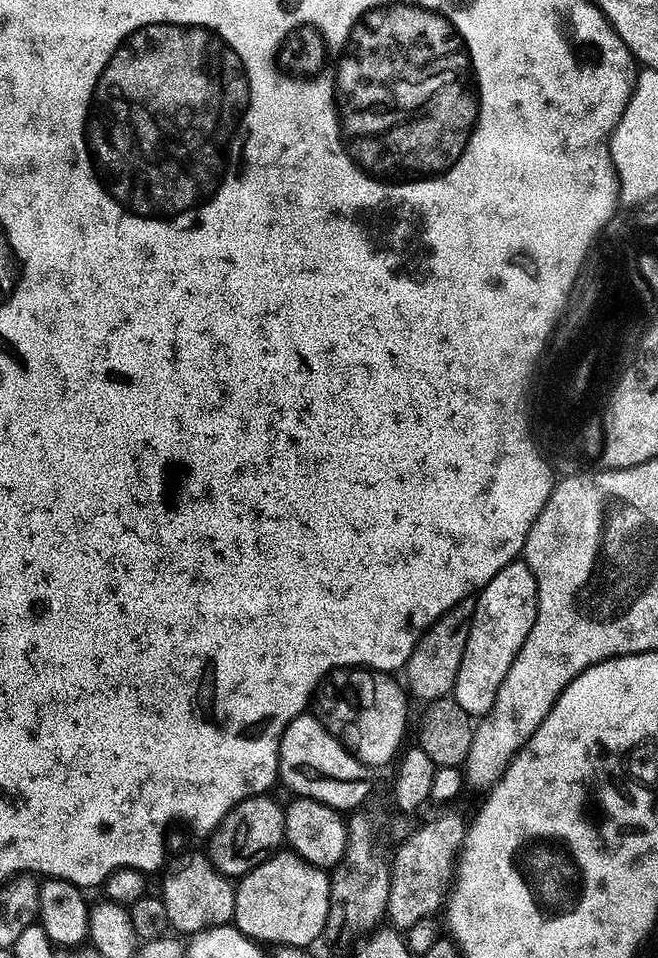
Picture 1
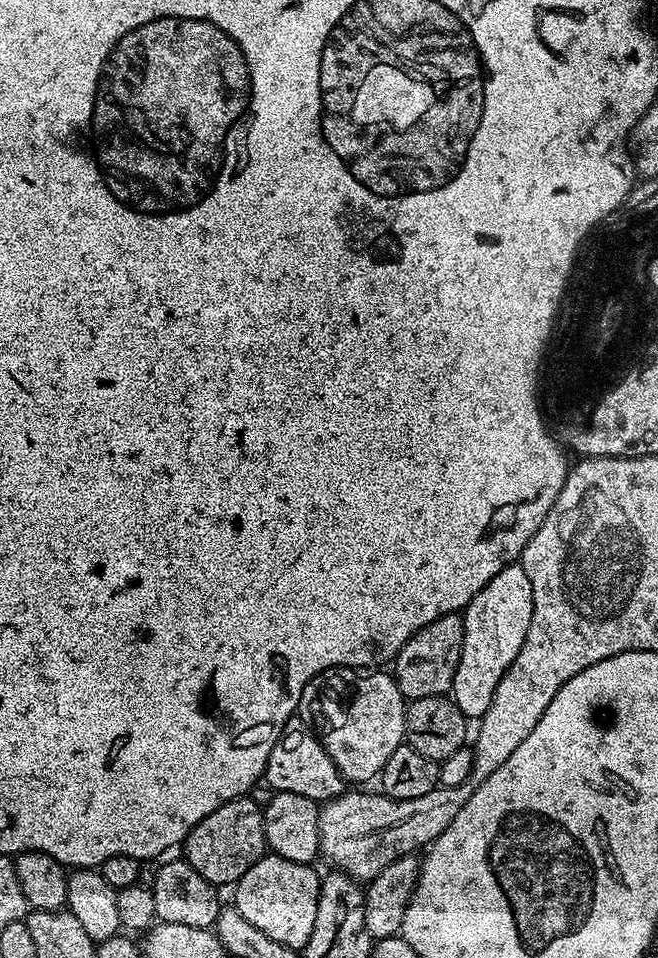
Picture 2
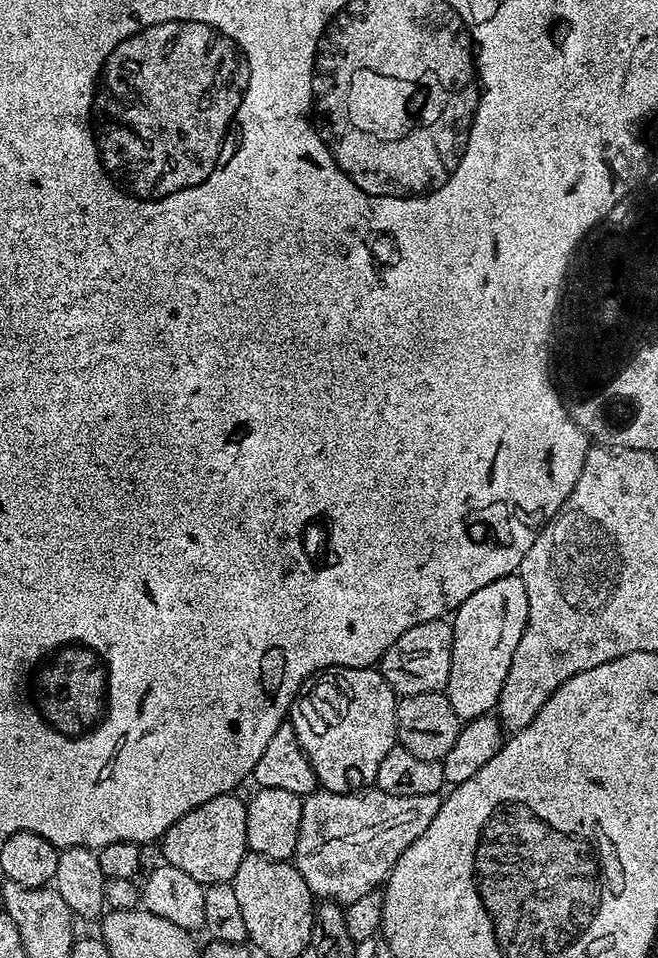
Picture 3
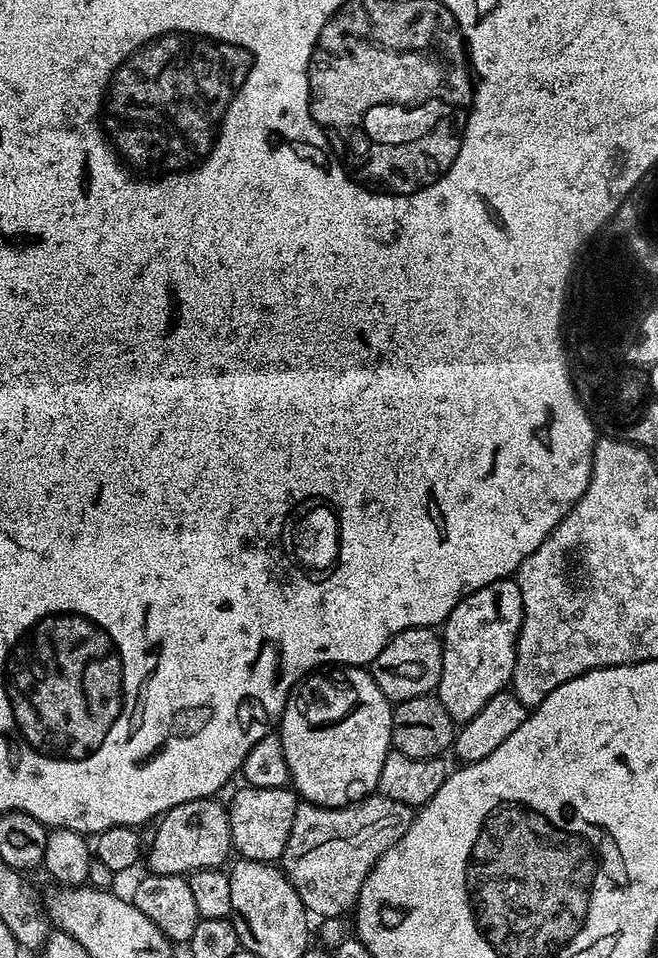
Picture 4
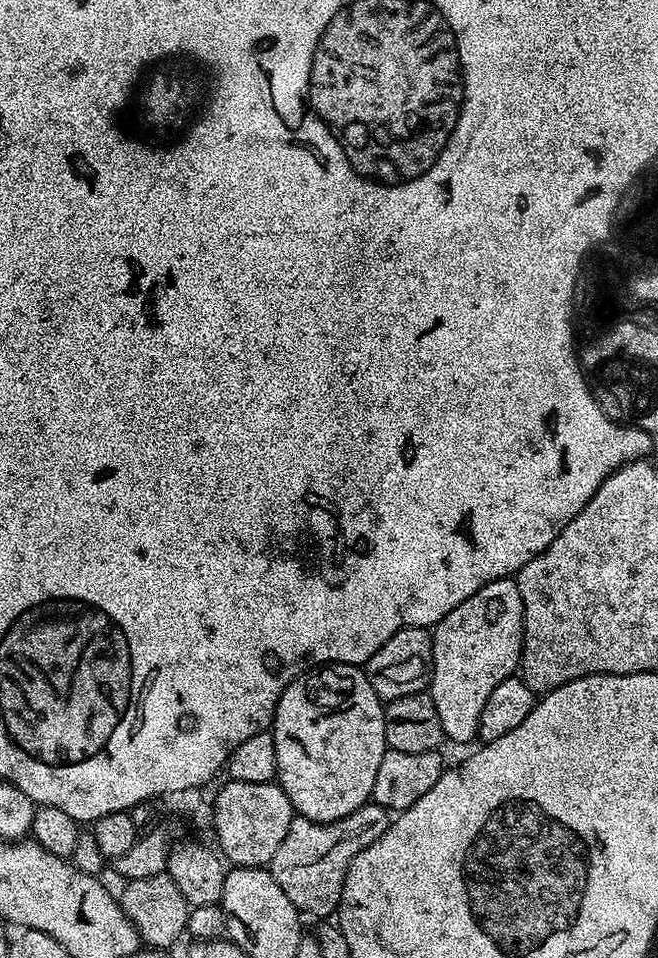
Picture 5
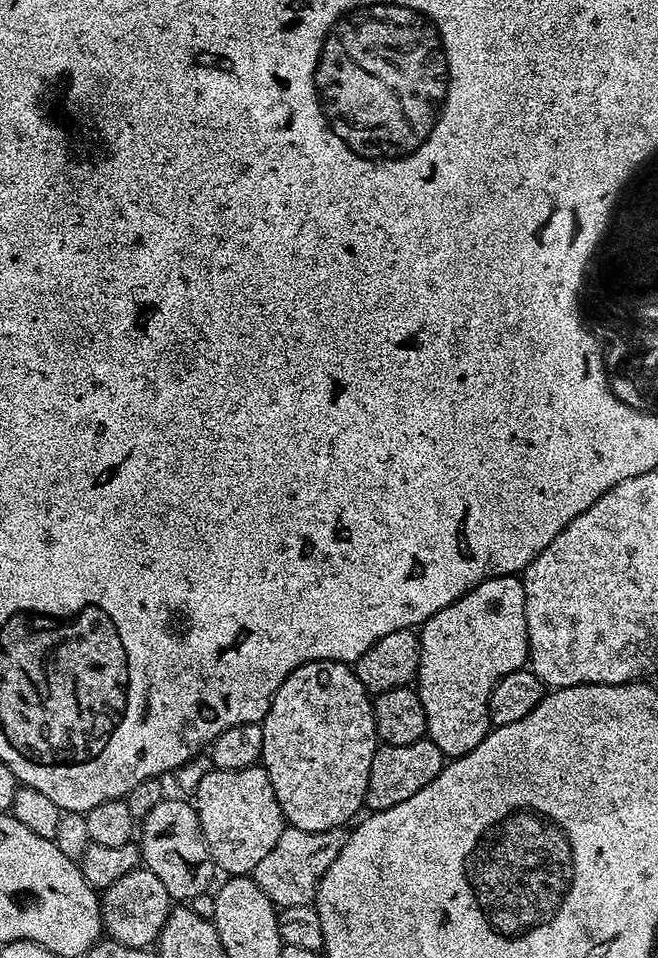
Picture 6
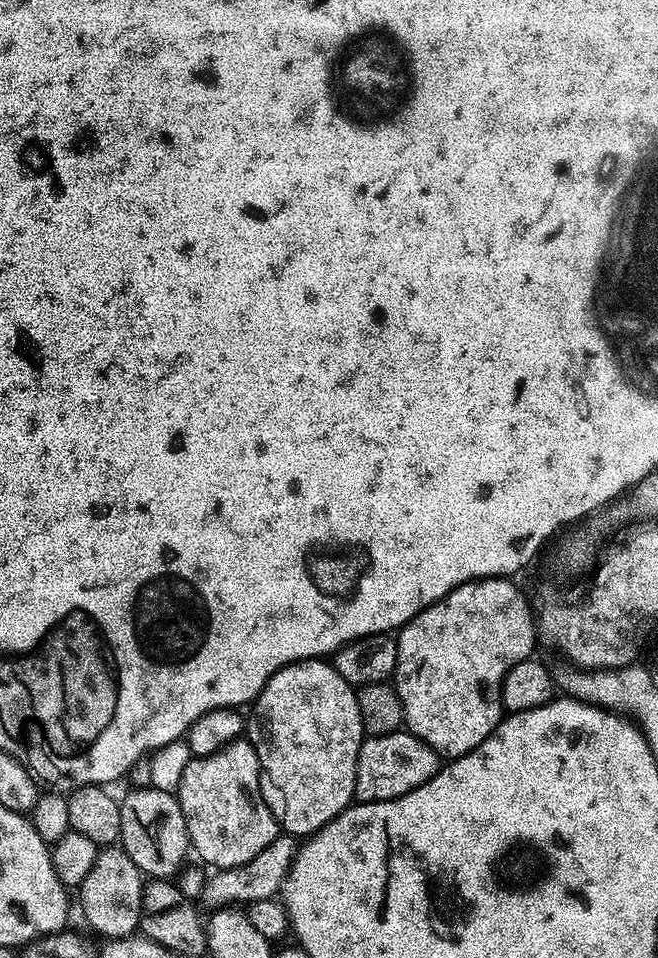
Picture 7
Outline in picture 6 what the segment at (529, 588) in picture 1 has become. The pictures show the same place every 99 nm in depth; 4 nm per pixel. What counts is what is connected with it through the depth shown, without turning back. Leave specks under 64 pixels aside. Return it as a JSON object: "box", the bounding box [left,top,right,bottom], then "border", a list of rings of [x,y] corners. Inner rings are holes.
{"box":[414,575,528,758],"border":[[[519,575],[489,576],[481,584],[475,584],[462,598],[450,602],[450,606],[440,608],[438,614],[434,614],[429,620],[425,620],[418,628],[418,663],[416,665],[414,687],[418,698],[422,702],[422,710],[426,714],[427,739],[432,740],[434,746],[438,746],[438,750],[442,750],[442,754],[446,758],[470,754],[470,750],[474,750],[474,746],[478,746],[478,742],[482,742],[482,738],[486,738],[489,734],[488,699],[494,690],[494,686],[502,678],[506,678],[506,674],[517,672],[519,668],[523,668],[527,664],[528,627],[526,626],[526,594],[524,593],[524,581]]]}

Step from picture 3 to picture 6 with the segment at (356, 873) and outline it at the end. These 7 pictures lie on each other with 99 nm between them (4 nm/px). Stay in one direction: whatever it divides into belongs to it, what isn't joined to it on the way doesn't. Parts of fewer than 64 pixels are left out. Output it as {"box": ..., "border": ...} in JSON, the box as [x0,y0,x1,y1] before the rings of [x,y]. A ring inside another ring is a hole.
{"box":[250,826,345,909],"border":[[[291,826],[285,827],[274,850],[270,850],[270,854],[266,854],[266,858],[254,866],[250,873],[252,880],[277,909],[311,905],[316,899],[316,887],[319,886],[320,879],[326,874],[330,862],[334,862],[342,850],[345,839],[345,833],[340,830],[307,832]]]}

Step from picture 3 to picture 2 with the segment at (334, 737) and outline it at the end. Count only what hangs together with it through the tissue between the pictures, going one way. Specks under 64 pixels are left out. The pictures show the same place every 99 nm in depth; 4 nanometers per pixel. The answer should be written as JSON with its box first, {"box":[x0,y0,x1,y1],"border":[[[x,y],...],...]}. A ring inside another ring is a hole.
{"box":[298,668,406,786],"border":[[[329,668],[320,672],[302,690],[298,715],[308,723],[313,734],[320,739],[320,745],[330,754],[334,766],[344,776],[345,781],[356,786],[364,786],[367,780],[375,781],[386,766],[386,758],[398,750],[404,739],[404,709],[406,701],[398,690],[395,679],[384,670],[357,670],[355,668]]]}

